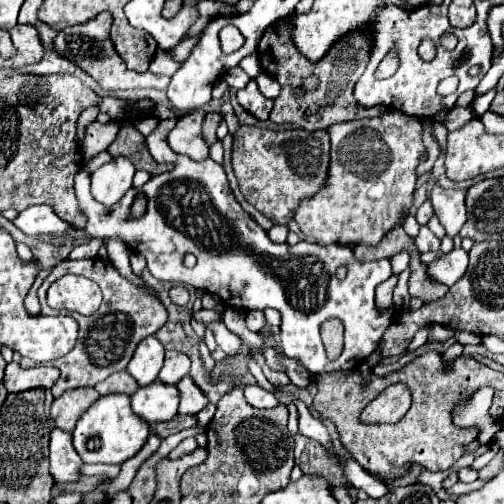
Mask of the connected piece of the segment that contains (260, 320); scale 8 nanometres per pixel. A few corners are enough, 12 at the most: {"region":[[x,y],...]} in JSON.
{"region":[[249,311],[246,325],[253,332],[266,325],[263,311]]}

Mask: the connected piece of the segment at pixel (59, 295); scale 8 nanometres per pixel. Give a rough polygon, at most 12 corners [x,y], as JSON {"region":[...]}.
{"region":[[65,275],[49,287],[47,303],[93,315],[101,289],[85,277]]}

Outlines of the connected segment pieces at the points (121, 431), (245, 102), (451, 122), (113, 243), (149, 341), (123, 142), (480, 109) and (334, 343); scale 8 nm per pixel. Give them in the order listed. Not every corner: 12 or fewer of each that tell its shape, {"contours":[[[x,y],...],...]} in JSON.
{"contours":[[[105,395],[79,417],[73,447],[85,463],[121,465],[149,423],[127,395]],[[255,81],[237,91],[237,103],[257,119],[267,119],[273,107]],[[471,107],[453,109],[445,117],[449,131],[465,125],[471,115]],[[103,239],[111,263],[133,283],[143,279],[129,267],[131,249],[123,239]],[[145,337],[127,365],[139,387],[157,379],[163,345]],[[131,123],[121,125],[109,145],[113,157],[131,159],[135,169],[149,175],[173,165],[159,165],[149,157],[145,137]],[[495,88],[472,102],[474,117],[489,110]],[[337,318],[321,326],[321,338],[330,360],[340,356],[344,326]]]}

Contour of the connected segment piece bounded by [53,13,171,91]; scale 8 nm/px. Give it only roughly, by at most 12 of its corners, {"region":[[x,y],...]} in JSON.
{"region":[[109,13],[65,27],[53,45],[103,89],[167,89],[129,71],[109,39]]}

